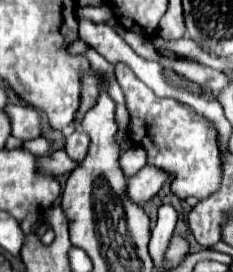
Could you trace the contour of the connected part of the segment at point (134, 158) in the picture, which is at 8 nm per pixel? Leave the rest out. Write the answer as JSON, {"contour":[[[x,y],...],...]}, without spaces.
{"contour":[[[133,145],[129,151],[125,151],[119,157],[119,165],[121,165],[121,171],[125,177],[135,175],[141,167],[145,167],[145,151],[141,147]]]}

